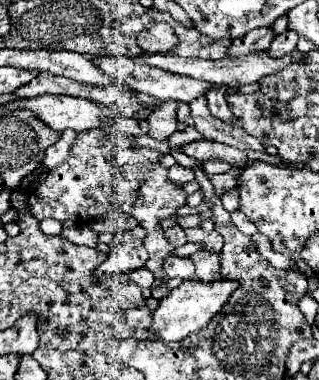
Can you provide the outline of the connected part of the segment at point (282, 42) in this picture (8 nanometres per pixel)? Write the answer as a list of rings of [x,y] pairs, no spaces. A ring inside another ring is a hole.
[[[286,31],[286,33],[278,35],[278,37],[274,37],[268,53],[270,53],[272,57],[284,57],[284,55],[296,51],[296,43],[298,43],[298,33]]]

